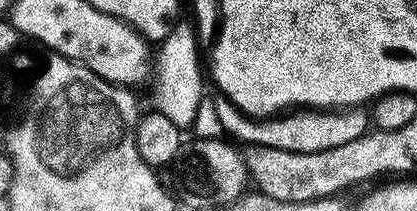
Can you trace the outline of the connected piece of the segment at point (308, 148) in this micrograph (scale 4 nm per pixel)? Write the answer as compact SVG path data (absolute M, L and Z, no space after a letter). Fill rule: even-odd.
M216 97L213 106L218 124L223 133L243 146L265 146L267 149L285 150L287 153L313 154L324 150L338 149L339 146L350 145L351 142L369 134L372 127L372 115L366 105L343 108L335 111L320 109L300 109L294 114L286 115L282 120L254 120L245 116L225 97ZM284 121L284 122L283 122ZM229 135L229 136L228 136ZM239 141L239 142L238 142Z

